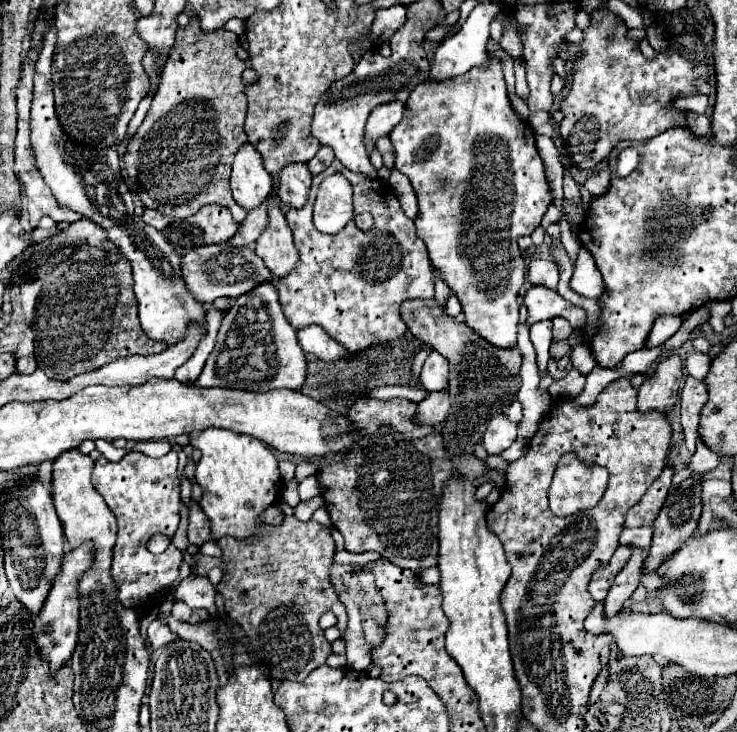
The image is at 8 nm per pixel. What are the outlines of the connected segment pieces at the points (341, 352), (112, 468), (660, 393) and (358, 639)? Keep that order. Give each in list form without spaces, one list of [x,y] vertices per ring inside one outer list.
[[[310,325],[306,329],[300,329],[298,331],[298,343],[306,353],[312,353],[326,363],[338,363],[342,359],[354,357],[340,343],[332,341],[318,325]]]
[[[130,451],[118,463],[110,463],[104,457],[94,463],[92,483],[118,519],[118,537],[112,551],[110,573],[118,587],[120,603],[132,607],[138,613],[138,619],[142,619],[152,603],[158,603],[168,595],[180,575],[180,567],[184,561],[182,551],[178,551],[174,545],[170,545],[162,555],[152,555],[146,547],[148,539],[154,533],[162,533],[172,539],[178,529],[180,481],[176,467],[178,455],[174,451],[158,459],[148,457],[140,451]]]
[[[676,351],[668,353],[638,389],[638,409],[640,411],[662,411],[668,413],[676,399],[678,387],[682,383],[682,361]]]
[[[332,565],[330,569],[330,577],[334,581],[336,591],[340,593],[340,601],[346,605],[348,609],[348,629],[346,629],[346,657],[348,657],[348,667],[354,671],[366,671],[368,665],[372,663],[370,657],[370,649],[374,645],[378,645],[384,637],[384,621],[386,621],[386,609],[384,609],[384,601],[378,595],[376,587],[374,587],[374,577],[370,573],[362,573],[360,567],[356,565]]]

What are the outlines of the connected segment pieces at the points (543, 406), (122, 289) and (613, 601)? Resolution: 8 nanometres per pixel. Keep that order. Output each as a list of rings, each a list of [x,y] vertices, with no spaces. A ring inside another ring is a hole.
[[[520,323],[518,325],[518,349],[522,353],[523,363],[520,367],[520,391],[518,391],[518,401],[524,407],[524,417],[518,423],[518,437],[528,441],[536,431],[544,415],[550,411],[552,397],[548,391],[540,391],[540,373],[536,360],[534,345],[528,337],[528,325]]]
[[[98,247],[74,253],[44,279],[32,329],[38,367],[58,381],[96,371],[124,355],[162,353],[168,347],[164,341],[150,339],[140,327],[130,263],[120,253],[106,253]]]
[[[628,545],[628,549],[632,551],[632,555],[630,555],[626,567],[614,579],[614,585],[610,587],[610,593],[608,593],[606,601],[604,601],[606,615],[614,615],[616,611],[620,611],[624,607],[624,601],[638,587],[638,577],[642,573],[642,565],[644,565],[646,553],[640,547],[636,547],[636,545]]]

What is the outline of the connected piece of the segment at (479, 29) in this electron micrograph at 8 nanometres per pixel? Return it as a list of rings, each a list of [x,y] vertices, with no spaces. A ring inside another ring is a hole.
[[[494,1],[492,3],[478,3],[472,9],[472,13],[466,19],[466,23],[462,25],[462,29],[456,35],[452,35],[446,41],[442,41],[442,45],[434,53],[434,61],[432,61],[432,67],[430,67],[430,79],[432,81],[446,81],[446,79],[464,75],[470,67],[486,63],[486,59],[488,59],[486,43],[488,43],[488,37],[490,37],[488,25],[496,17],[498,9],[500,9],[500,5],[494,3]]]

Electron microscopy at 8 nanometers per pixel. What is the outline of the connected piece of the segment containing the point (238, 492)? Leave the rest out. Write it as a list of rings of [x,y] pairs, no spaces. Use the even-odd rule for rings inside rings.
[[[204,429],[190,445],[202,451],[196,465],[196,481],[202,487],[200,507],[210,519],[212,535],[218,541],[224,535],[246,539],[260,525],[258,515],[280,497],[278,461],[270,449],[256,437],[238,435],[228,429]]]

